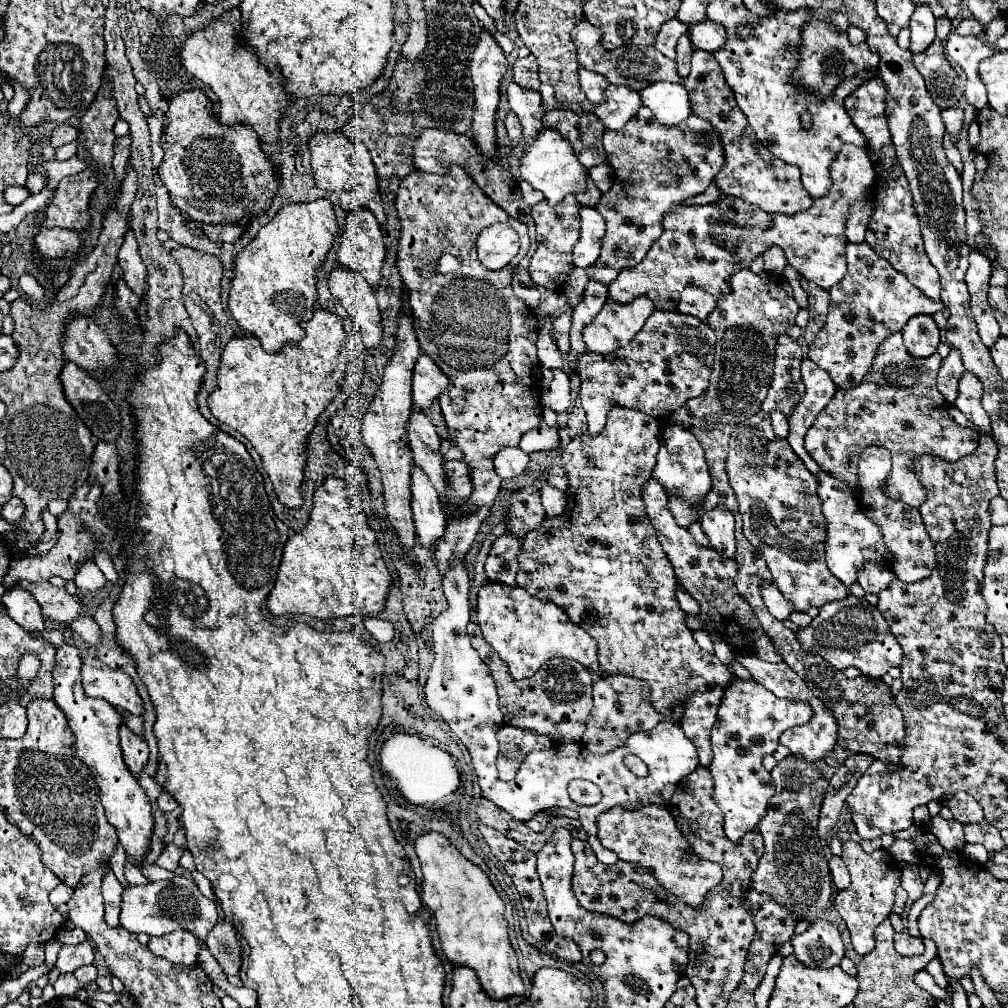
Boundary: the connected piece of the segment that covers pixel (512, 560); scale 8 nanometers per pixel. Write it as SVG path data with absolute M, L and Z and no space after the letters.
M503 533L491 547L491 553L485 563L485 573L491 581L499 581L515 587L517 575L517 555L523 549L523 539L513 533Z

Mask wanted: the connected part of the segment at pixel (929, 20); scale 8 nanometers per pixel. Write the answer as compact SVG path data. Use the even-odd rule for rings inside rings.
M919 5L911 17L911 53L923 53L935 39L935 17L929 5Z

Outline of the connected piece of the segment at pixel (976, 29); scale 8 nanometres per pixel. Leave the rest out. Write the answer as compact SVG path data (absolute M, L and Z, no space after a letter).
M967 19L967 21L961 21L957 25L957 31L963 33L963 35L979 35L983 31L983 25L975 19Z

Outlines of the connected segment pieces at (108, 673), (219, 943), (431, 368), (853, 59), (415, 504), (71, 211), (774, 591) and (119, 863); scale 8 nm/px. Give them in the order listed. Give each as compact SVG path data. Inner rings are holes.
M83 657L83 687L89 697L105 699L113 707L121 707L131 715L143 715L143 701L133 679L123 671L107 667L99 659Z
M217 921L217 925L207 935L207 947L221 965L225 975L237 975L241 967L241 939L237 937L237 929L229 921Z
M421 355L413 371L413 411L427 411L447 383L443 371L427 355Z
M815 17L803 31L803 45L799 47L799 69L795 71L795 79L803 89L815 93L817 97L827 97L827 93L839 85L839 81L861 73L867 67L877 67L879 55L863 41L859 45L849 43L845 31L835 31L835 27L823 17Z
M417 465L411 471L411 509L415 529L423 545L435 545L443 539L447 517L439 505L439 497L435 497L429 477Z
M87 167L85 171L71 177L63 177L43 225L67 227L75 231L87 229L91 221L89 199L97 189L97 185L99 185L99 173L93 171L93 167Z
M763 583L761 595L763 595L763 601L765 601L769 613L771 613L775 619L779 619L779 621L789 619L789 615L797 611L797 609L779 593L779 589L777 589L773 583Z
M117 845L117 851L115 851L113 859L109 861L109 865L111 865L115 877L117 877L123 885L127 885L127 881L125 881L125 877L123 877L123 867L125 867L125 849L123 849L121 845Z

